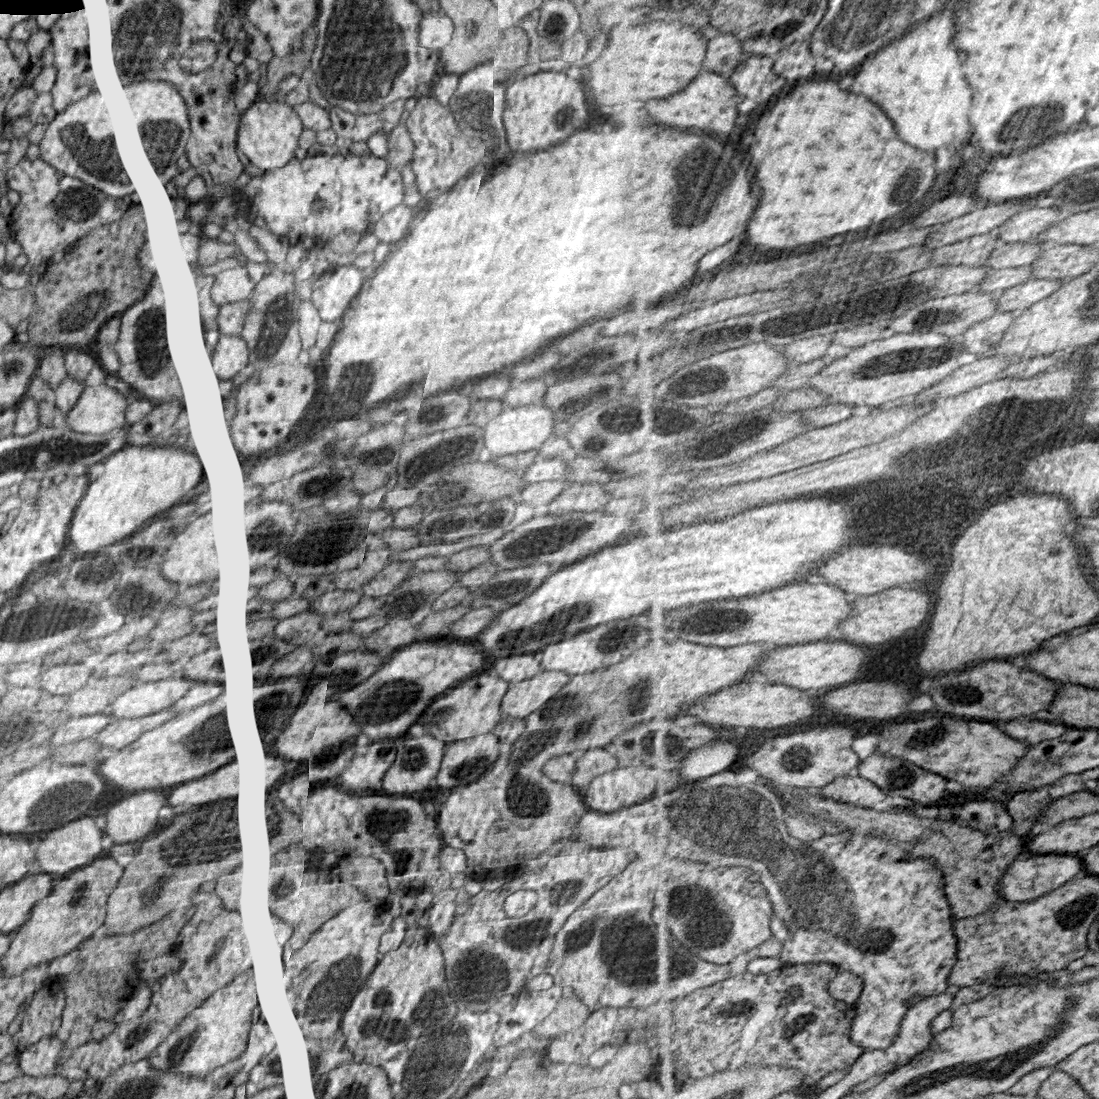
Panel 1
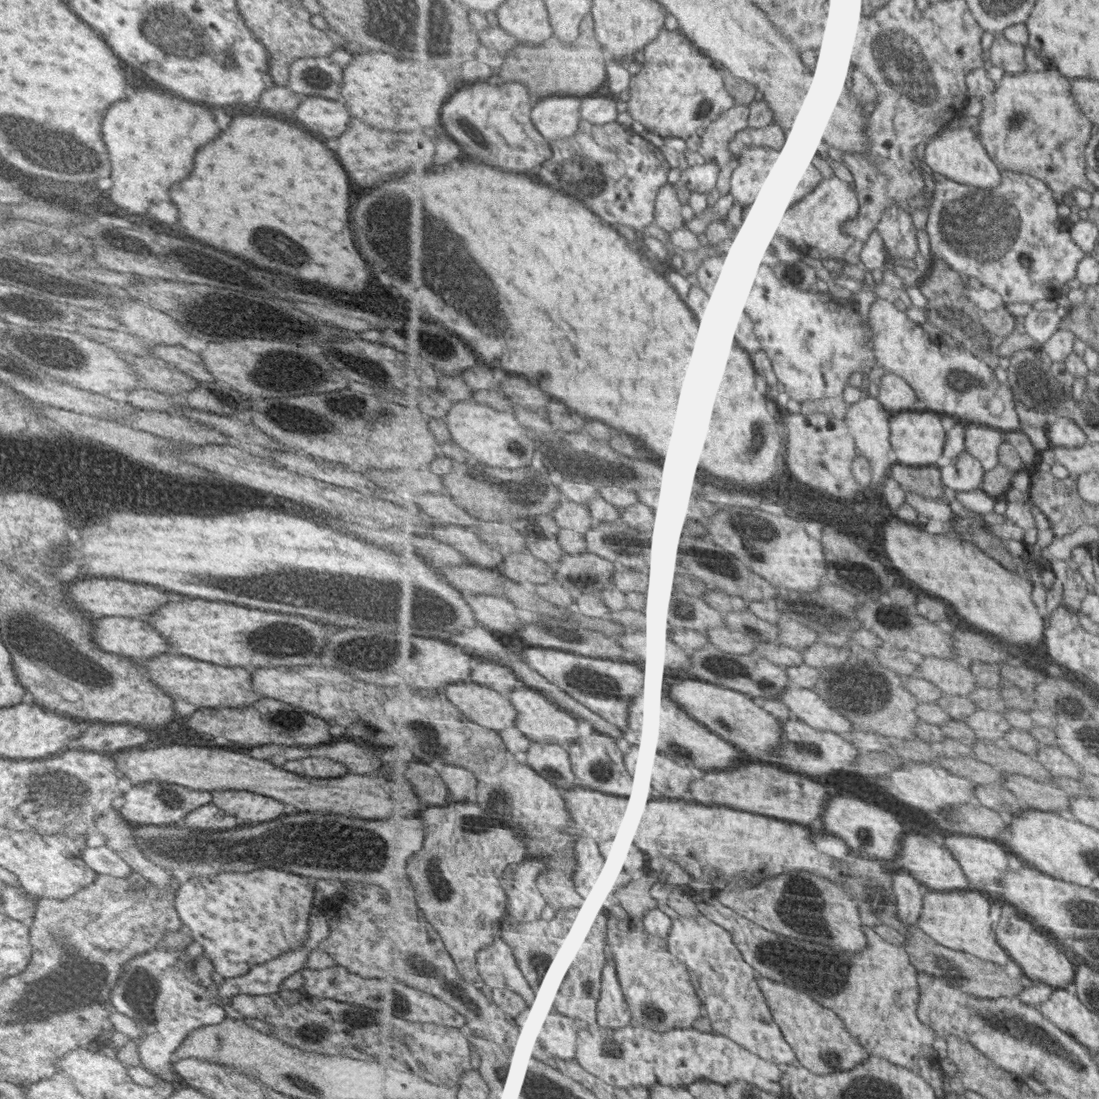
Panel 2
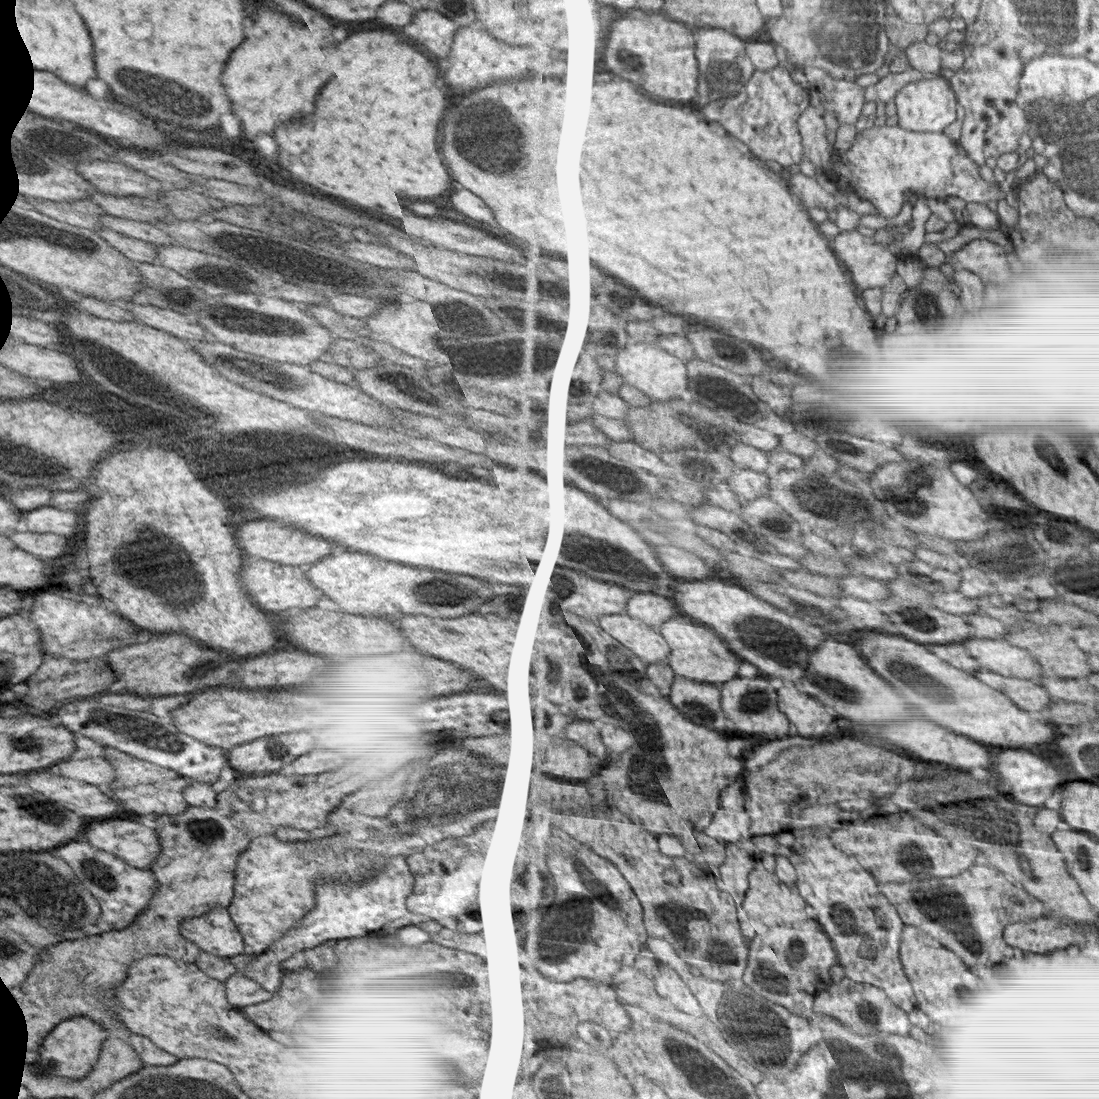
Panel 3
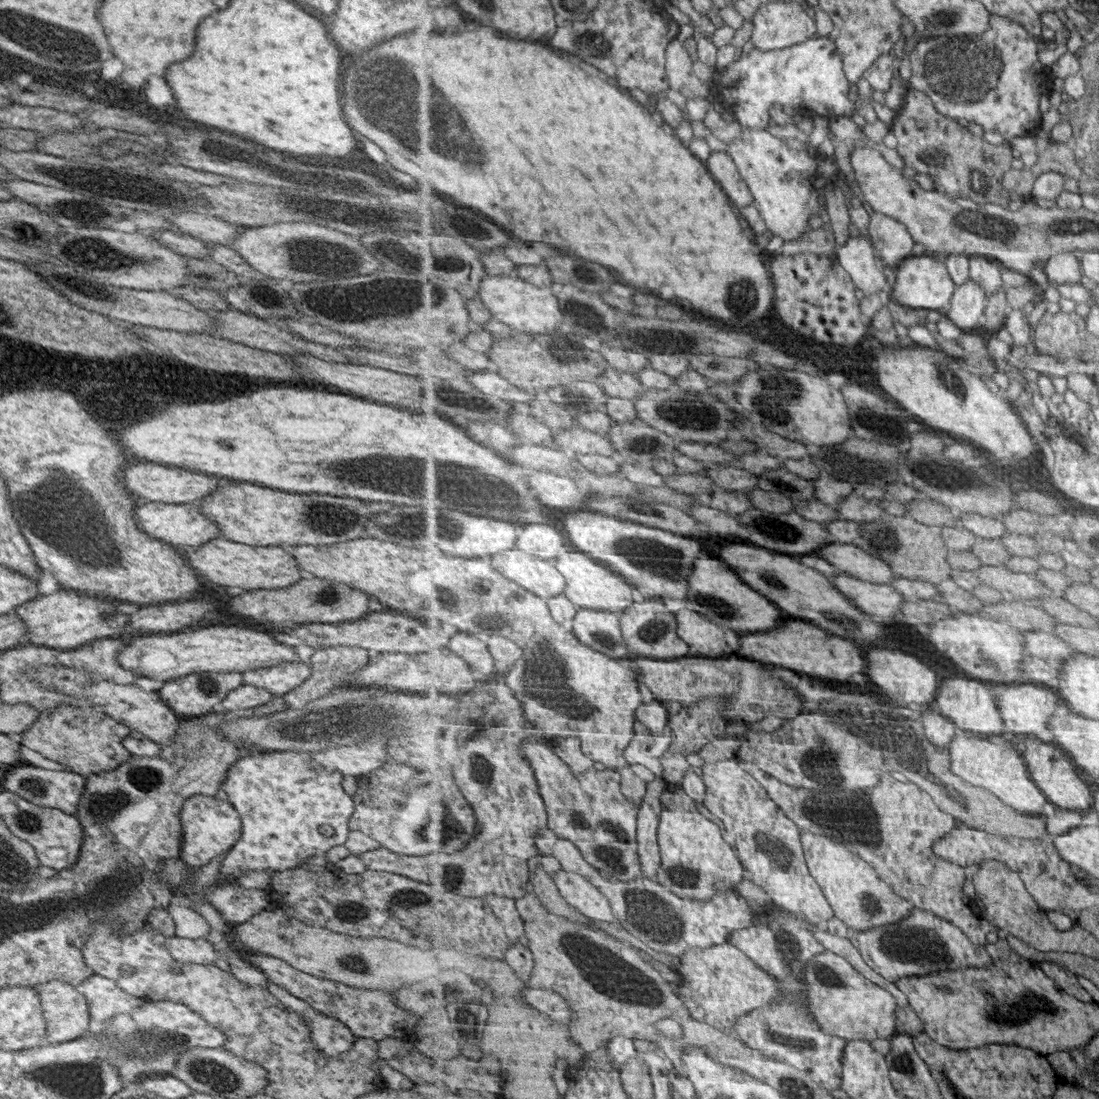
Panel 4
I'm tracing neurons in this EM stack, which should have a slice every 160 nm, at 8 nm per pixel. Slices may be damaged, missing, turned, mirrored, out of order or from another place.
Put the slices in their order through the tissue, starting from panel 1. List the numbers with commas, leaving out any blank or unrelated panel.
1, 3, 4, 2

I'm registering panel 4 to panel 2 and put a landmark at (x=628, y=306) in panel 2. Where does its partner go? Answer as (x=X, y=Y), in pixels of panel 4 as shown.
(x=647, y=172)

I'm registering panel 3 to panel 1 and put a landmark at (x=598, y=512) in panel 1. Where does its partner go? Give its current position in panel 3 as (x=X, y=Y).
(x=589, y=453)

